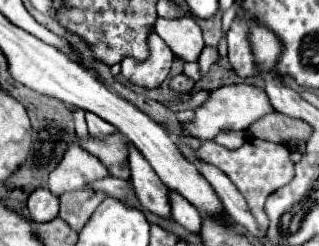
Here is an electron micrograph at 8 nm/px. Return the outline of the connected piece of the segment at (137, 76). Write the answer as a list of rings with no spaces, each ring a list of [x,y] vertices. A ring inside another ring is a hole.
[[[156,32],[148,36],[148,46],[150,46],[150,58],[146,62],[138,62],[134,58],[122,60],[122,76],[128,82],[144,88],[158,88],[170,74],[174,54]]]

